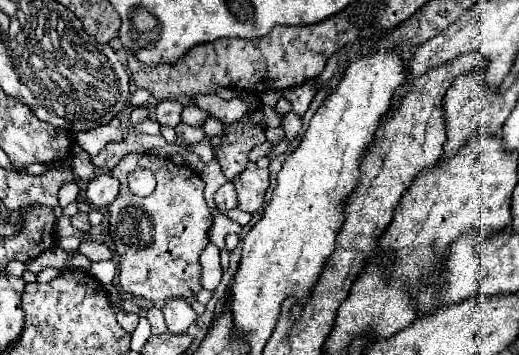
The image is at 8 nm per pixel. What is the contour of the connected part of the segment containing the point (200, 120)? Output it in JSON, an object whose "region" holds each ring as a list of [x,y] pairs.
{"region":[[[186,105],[182,111],[182,123],[188,125],[204,125],[204,121],[208,119],[208,111],[196,107],[196,105]]]}

